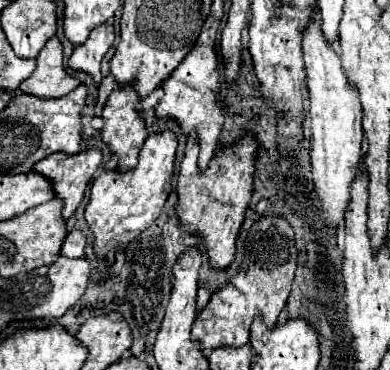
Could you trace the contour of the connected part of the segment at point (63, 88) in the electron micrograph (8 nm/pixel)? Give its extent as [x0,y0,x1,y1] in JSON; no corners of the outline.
[18,36,80,98]

